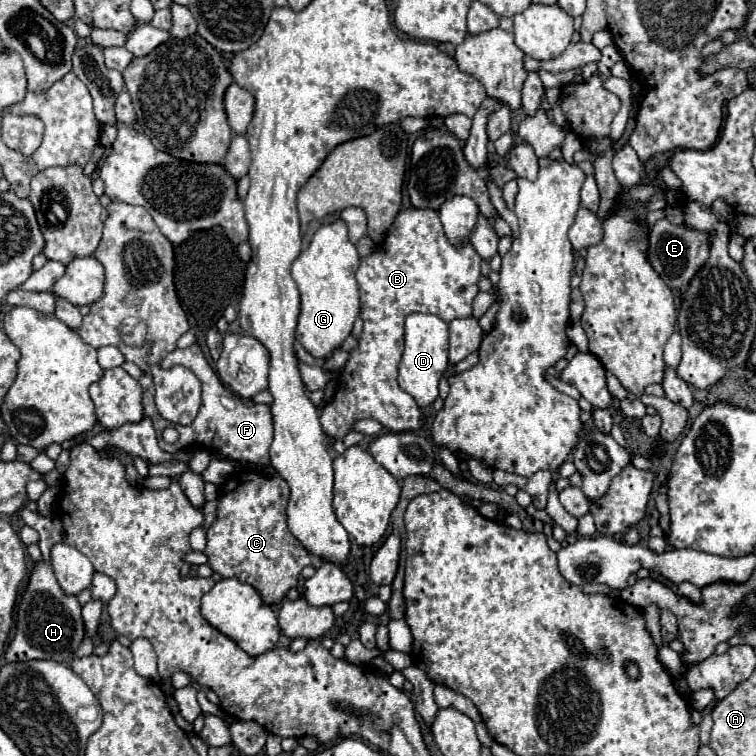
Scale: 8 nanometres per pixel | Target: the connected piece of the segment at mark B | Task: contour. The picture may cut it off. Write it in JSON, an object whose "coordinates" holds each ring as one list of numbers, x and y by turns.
{"coordinates":[[407,209,401,211,391,225,383,245,375,249,369,257,361,259,357,269,357,281,361,287,361,317,363,317,363,333,359,339,359,347,351,351,347,365,341,371,341,383,337,389,337,397,331,399,321,409,321,425,329,441,343,439,355,421,361,419,377,419,389,431,415,431,425,425,425,415,415,399,405,393,397,383,397,365,403,353,403,323,409,313,433,313,443,321,451,323,453,319,471,317,473,299,479,293,479,277,481,277,481,257,475,253,471,243,465,247,453,247,443,229,439,215,429,209]]}

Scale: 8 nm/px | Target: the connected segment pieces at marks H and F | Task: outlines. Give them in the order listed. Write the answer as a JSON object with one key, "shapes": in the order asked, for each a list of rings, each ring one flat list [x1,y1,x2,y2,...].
{"shapes":[[[37,561,17,607,15,637,11,639,3,657,7,661,53,659,59,663,67,663,73,659,83,639,85,625,81,617,81,603,75,595,65,595,65,591,61,591,49,561]],[[197,343,185,347,185,349,175,349,171,351,163,361,161,361,161,367,163,369,169,369,169,367,175,367,175,365,183,365,187,369,191,369,201,385,203,385,203,403,201,403,201,409,195,417,195,421,187,427,183,425,177,425,175,429,179,431,179,439,177,443,165,443,161,439,161,433,167,425,171,425,167,419,163,419,159,413,157,413,157,407,155,407,155,401,153,401,153,377,149,373,143,373,139,383,143,385,143,407,145,407,145,415,153,421,155,429,157,429,157,437,159,437,159,445,163,451,167,453,177,453,189,445,201,445,209,451,215,451,219,453,217,457,223,457,223,459,235,459,235,461,249,461,249,463,257,463,257,465,267,465,269,463,269,445,271,445,271,439,273,439,273,415,271,415,271,409,269,405,259,405,259,403,253,403,253,405,245,405,235,393,231,393,221,381,219,377,215,375,215,371,209,367,201,347]]]}

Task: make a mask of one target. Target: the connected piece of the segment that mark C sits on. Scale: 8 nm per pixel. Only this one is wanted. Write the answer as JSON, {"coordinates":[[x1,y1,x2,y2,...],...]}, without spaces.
{"coordinates":[[237,473,221,485,217,501,219,501,217,519,207,529,207,547,203,551,207,555,207,563,221,577,237,577,243,583,249,581,247,585,257,589,263,603,267,603,267,605,281,603,285,599,287,591,297,585,299,573,305,565,319,567,323,563,319,557,307,553,307,549,291,535,291,531,287,527,285,507,289,501,289,485,285,483,283,477,279,477,279,475,261,477,257,473,241,473,241,475]]}

